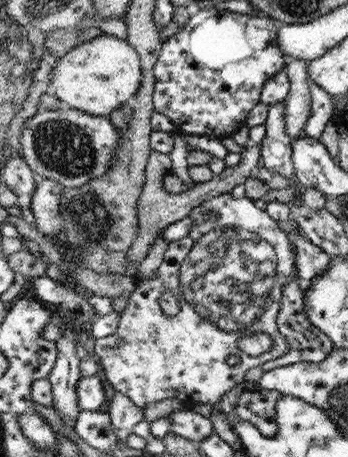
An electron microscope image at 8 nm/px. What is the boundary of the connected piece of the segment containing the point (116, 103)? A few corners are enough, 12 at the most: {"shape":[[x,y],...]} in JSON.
{"shape":[[109,29],[71,48],[52,93],[108,118],[139,92],[135,48]]}

